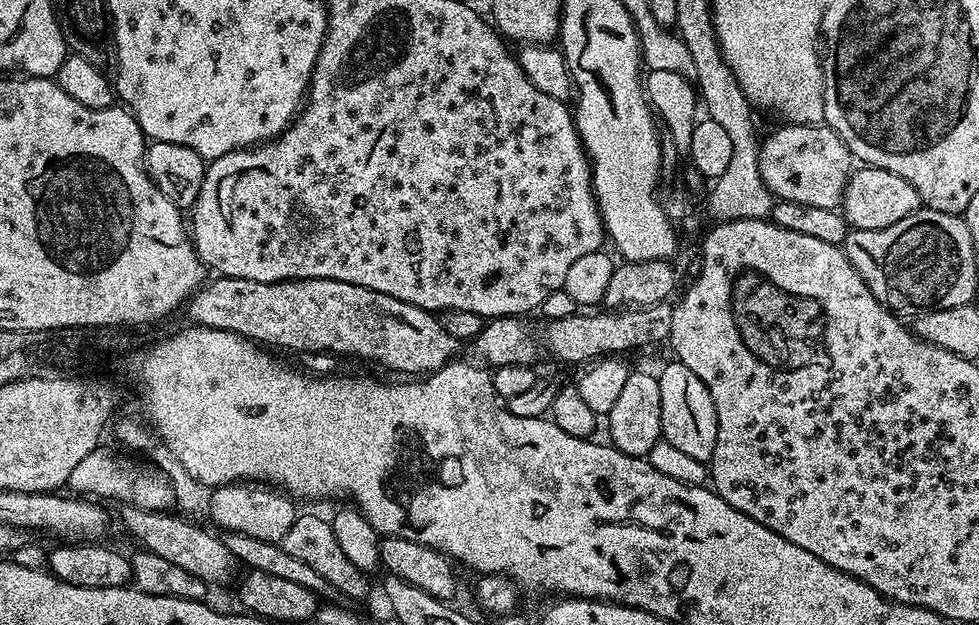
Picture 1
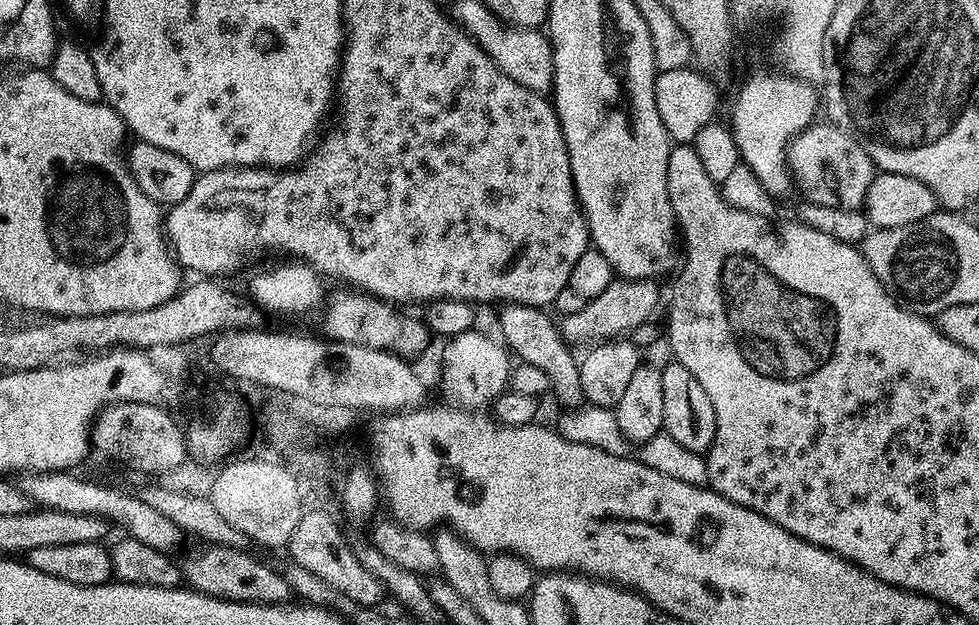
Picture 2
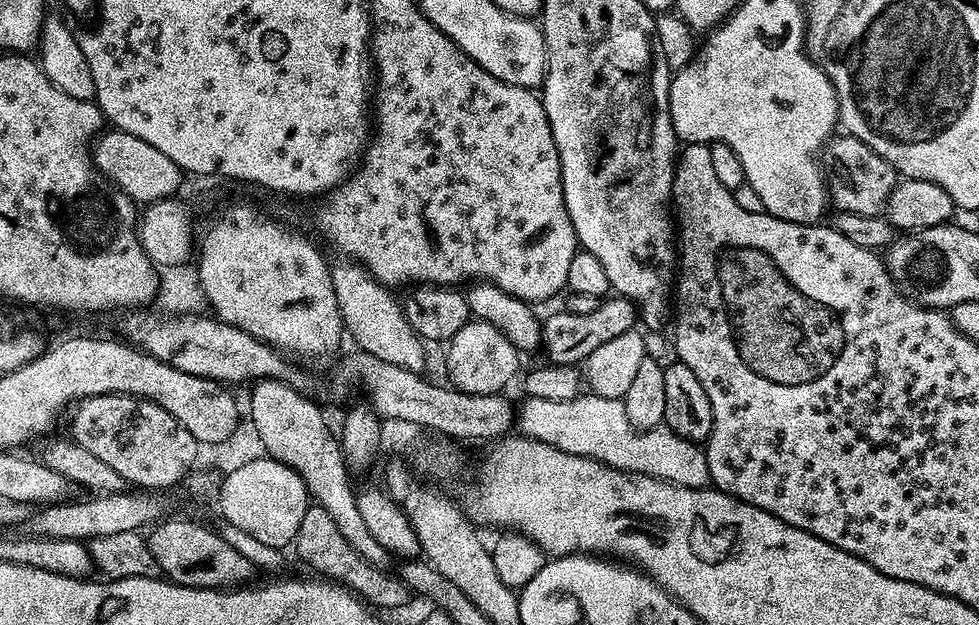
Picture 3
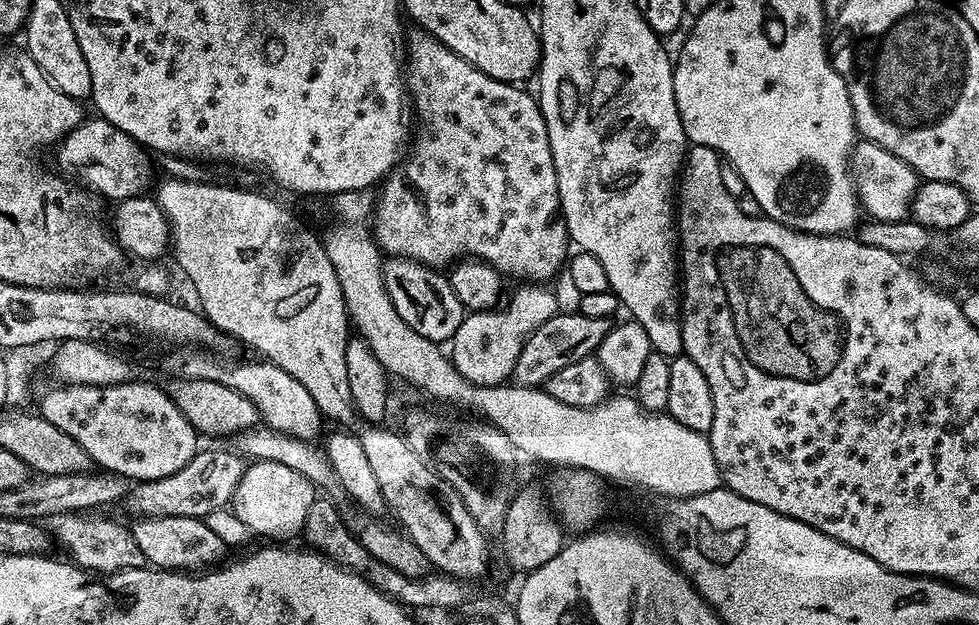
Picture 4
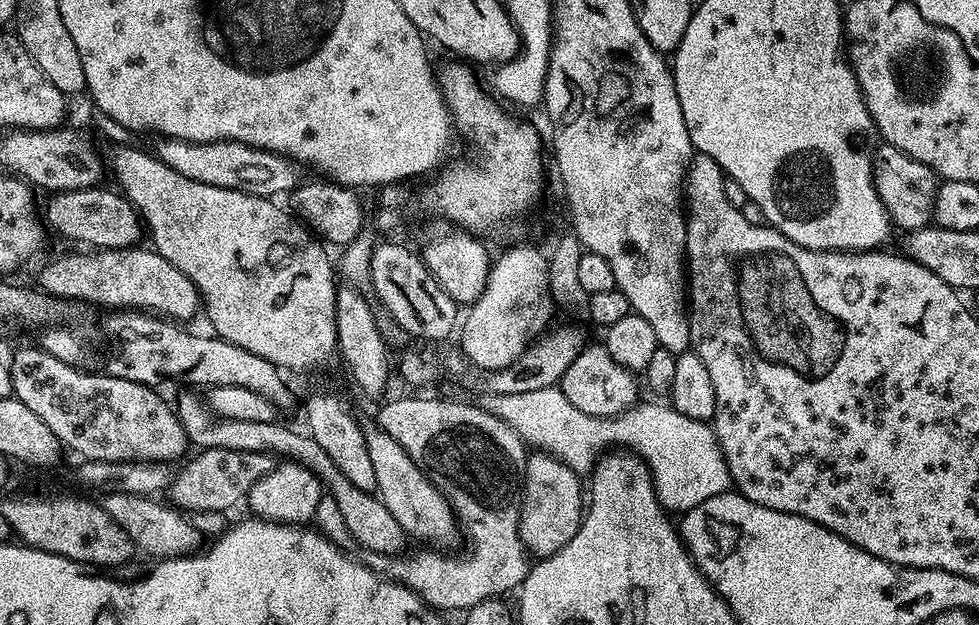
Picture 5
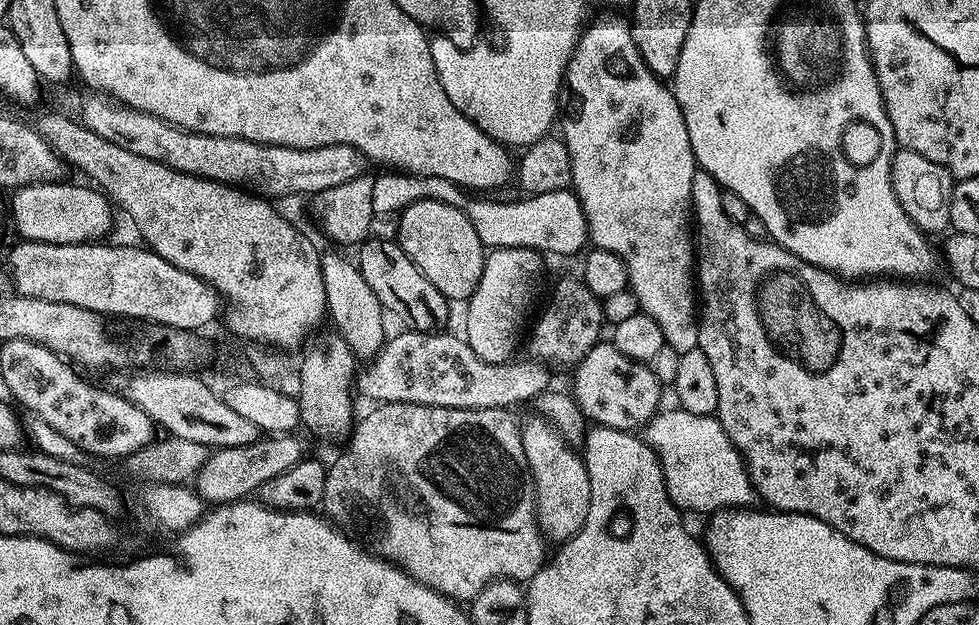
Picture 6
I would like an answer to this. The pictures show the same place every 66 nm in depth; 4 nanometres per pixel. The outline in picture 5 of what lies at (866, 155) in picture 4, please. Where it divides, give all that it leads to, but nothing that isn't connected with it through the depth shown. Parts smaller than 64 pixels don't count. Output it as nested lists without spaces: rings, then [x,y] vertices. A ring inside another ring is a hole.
[[[881,143],[879,147],[880,149],[875,149],[872,161],[872,180],[876,184],[878,198],[882,198],[893,225],[897,229],[904,228],[905,233],[929,227],[934,220],[932,211],[938,187],[936,172],[894,146]]]

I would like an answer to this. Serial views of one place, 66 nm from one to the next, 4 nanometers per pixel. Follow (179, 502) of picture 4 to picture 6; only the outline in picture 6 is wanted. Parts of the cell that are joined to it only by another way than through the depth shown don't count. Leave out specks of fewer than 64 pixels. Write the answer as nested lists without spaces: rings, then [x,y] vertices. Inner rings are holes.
[[[266,434],[246,446],[230,446],[213,451],[194,478],[196,493],[212,506],[249,499],[259,493],[260,487],[270,482],[270,478],[286,474],[290,466],[305,459],[304,444],[298,437],[296,434]]]

